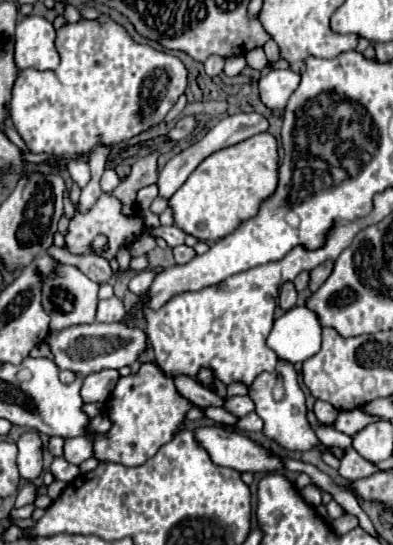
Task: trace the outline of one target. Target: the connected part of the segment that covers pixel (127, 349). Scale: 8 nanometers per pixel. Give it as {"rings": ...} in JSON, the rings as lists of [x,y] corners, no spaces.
{"rings":[[[92,323],[92,325],[74,325],[70,329],[52,331],[46,337],[46,345],[54,355],[54,363],[60,369],[70,369],[74,373],[90,375],[102,369],[120,369],[132,365],[144,349],[144,333],[138,327],[128,327],[126,323]]]}

